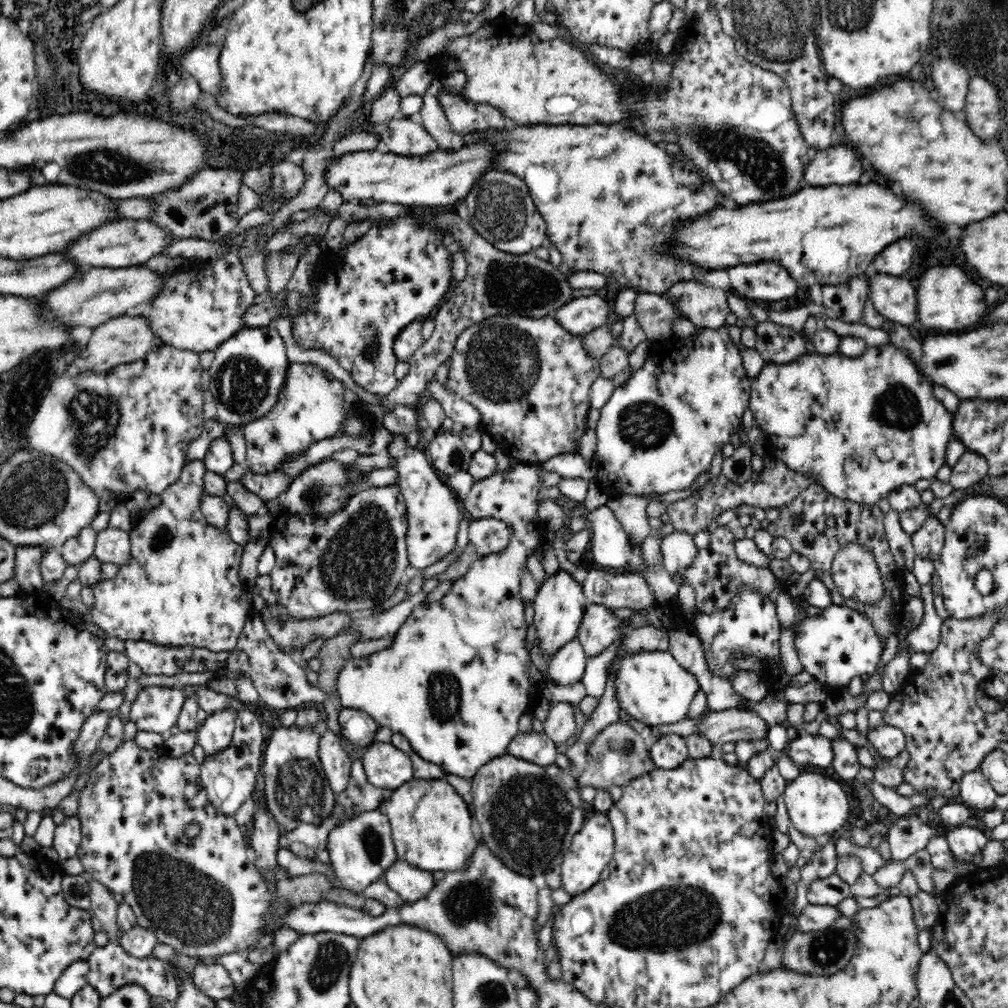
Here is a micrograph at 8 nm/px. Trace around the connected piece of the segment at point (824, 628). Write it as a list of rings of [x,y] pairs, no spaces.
[[[834,602],[824,608],[820,617],[806,618],[800,627],[793,628],[802,667],[820,684],[847,687],[850,679],[858,674],[871,676],[878,668],[884,652],[882,635],[866,612]]]

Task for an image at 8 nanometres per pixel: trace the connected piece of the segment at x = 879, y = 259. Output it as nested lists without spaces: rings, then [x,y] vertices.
[[[900,238],[894,244],[884,248],[871,262],[872,266],[876,268],[878,273],[900,276],[904,270],[910,268],[912,250],[914,250],[914,246],[910,244],[910,240],[908,238]]]

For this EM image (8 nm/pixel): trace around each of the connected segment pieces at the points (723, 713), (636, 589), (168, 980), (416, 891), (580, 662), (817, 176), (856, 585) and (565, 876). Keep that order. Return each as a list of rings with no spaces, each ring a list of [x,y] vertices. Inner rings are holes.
[[[738,708],[726,710],[708,709],[698,716],[694,735],[703,736],[710,746],[720,746],[739,740],[753,741],[768,734],[768,723],[764,723],[754,712]]]
[[[589,565],[583,590],[588,603],[604,604],[613,610],[627,608],[640,613],[661,607],[656,592],[636,572],[610,574]]]
[[[114,943],[97,946],[86,961],[89,966],[88,983],[100,992],[102,998],[108,996],[115,988],[131,982],[142,984],[153,998],[161,999],[167,1006],[171,1005],[177,997],[178,981],[176,981],[172,963],[168,961],[154,956],[136,958]]]
[[[397,860],[391,868],[385,870],[384,876],[386,877],[386,884],[388,884],[394,892],[398,892],[398,894],[400,894],[408,903],[426,898],[428,894],[434,890],[434,886],[436,886],[436,880],[432,875],[432,871],[414,867],[402,860]]]
[[[577,638],[574,639],[550,660],[545,669],[545,676],[547,676],[545,680],[555,684],[555,686],[582,683],[582,676],[584,676],[585,668],[589,664],[589,658],[581,643]]]
[[[840,145],[815,152],[805,167],[803,184],[809,187],[856,184],[862,174],[858,153]]]
[[[850,544],[836,554],[831,571],[835,585],[845,598],[868,604],[879,600],[884,592],[875,560],[869,550],[857,544]]]
[[[591,811],[578,834],[574,834],[571,849],[565,853],[560,870],[560,887],[571,897],[586,892],[600,881],[600,873],[612,861],[613,827],[604,813]]]

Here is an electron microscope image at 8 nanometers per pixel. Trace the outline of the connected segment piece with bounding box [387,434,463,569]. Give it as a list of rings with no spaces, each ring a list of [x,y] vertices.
[[[394,434],[394,444],[388,448],[394,457],[394,466],[398,469],[397,484],[407,504],[407,528],[405,543],[409,564],[417,569],[430,566],[438,557],[449,553],[454,546],[458,532],[458,523],[462,518],[462,501],[446,484],[443,475],[438,472],[426,452],[409,448],[405,436]]]

